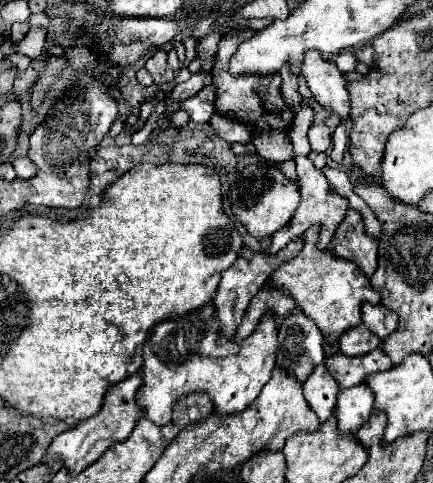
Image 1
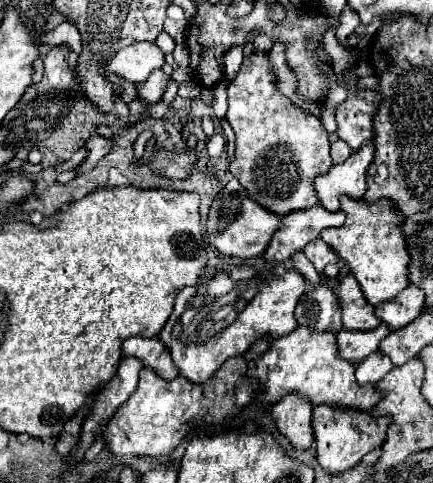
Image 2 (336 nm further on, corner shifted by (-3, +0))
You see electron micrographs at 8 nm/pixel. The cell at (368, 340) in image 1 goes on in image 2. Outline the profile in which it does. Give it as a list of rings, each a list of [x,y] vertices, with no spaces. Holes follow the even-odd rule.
[[[344,272],[334,292],[342,306],[342,324],[346,330],[368,332],[380,324],[374,308],[364,302],[364,296],[360,296],[360,286],[352,280],[352,276],[348,276],[348,272]]]

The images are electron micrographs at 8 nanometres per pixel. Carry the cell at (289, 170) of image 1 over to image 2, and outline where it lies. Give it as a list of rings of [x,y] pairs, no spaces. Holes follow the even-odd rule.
[[[312,206],[308,210],[294,210],[282,218],[280,228],[274,232],[266,252],[266,268],[274,268],[278,262],[290,260],[308,242],[316,240],[324,228],[338,228],[344,224],[344,212],[326,212],[322,206]]]

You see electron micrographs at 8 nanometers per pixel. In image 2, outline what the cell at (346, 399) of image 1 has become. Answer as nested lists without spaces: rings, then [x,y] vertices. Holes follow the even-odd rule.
[[[374,352],[372,356],[368,356],[368,360],[362,360],[358,366],[356,366],[356,382],[360,386],[364,384],[376,384],[380,382],[390,370],[392,370],[392,362],[388,360],[388,356],[380,354],[380,352]]]

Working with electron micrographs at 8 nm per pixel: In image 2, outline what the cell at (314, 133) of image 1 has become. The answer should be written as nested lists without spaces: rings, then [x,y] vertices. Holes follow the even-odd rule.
[[[336,140],[336,142],[332,144],[332,160],[334,160],[334,164],[344,162],[350,154],[352,154],[352,150],[350,150],[348,144],[344,144],[342,140]]]

